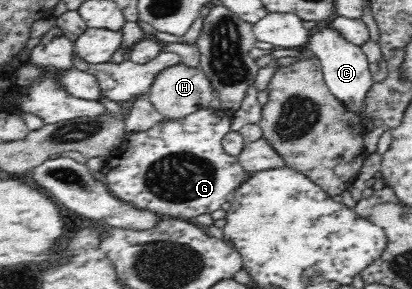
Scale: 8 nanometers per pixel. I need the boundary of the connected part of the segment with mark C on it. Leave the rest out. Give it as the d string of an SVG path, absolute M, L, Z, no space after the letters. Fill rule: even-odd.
M329 24L317 30L309 38L307 48L315 54L322 66L324 81L331 93L343 102L347 110L358 115L362 107L362 98L373 84L373 74L367 67L369 62L361 47L349 42L339 29Z

